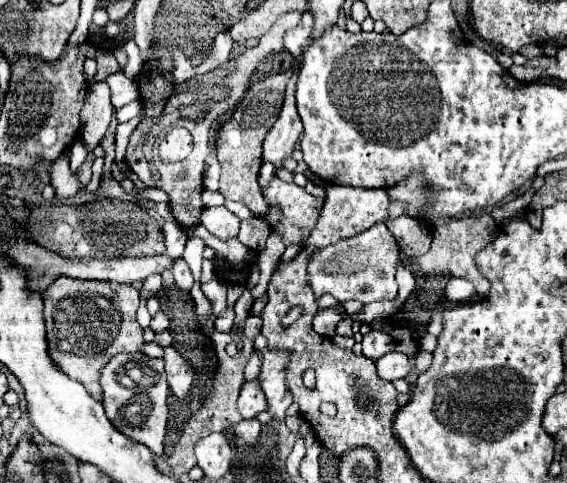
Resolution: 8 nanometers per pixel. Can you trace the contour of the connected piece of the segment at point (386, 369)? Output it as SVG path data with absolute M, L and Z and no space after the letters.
M390 352L386 356L382 356L378 362L378 376L382 380L398 380L398 378L406 378L412 372L412 364L410 358L406 354L400 352Z

